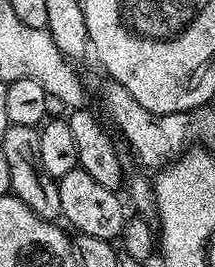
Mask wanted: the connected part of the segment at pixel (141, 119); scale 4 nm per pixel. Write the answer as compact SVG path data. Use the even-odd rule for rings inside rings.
M109 81L104 90L104 102L112 109L112 118L121 132L128 137L132 150L148 166L163 168L169 162L180 157L189 149L188 141L196 134L196 122L191 113L186 114L155 114L150 108L142 108L126 88L117 82Z

